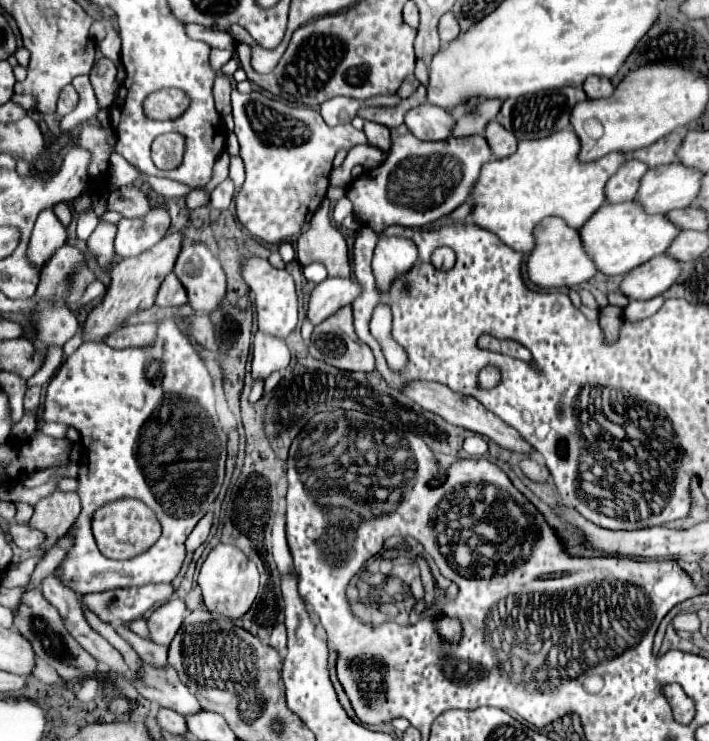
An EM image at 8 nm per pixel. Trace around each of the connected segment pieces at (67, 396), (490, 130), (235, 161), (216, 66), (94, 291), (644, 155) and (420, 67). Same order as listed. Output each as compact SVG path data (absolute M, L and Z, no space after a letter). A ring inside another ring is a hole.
M163 318L157 328L157 338L145 348L113 350L101 342L81 344L57 370L45 392L45 422L63 422L81 432L83 456L79 464L79 488L81 516L75 522L75 546L61 562L63 584L79 594L105 592L113 588L145 586L153 582L171 582L185 560L185 540L195 524L211 510L225 474L225 444L227 438L219 428L215 414L215 390L211 374L201 360L199 352L191 348L191 342L179 332L171 318ZM121 498L135 498L145 502L163 526L159 544L133 560L109 560L105 558L93 538L91 520L99 504L109 504Z
M491 120L487 124L487 142L491 146L493 158L511 156L517 150L517 138L511 132L507 132L497 120Z
M231 156L231 164L229 164L229 176L235 182L235 190L241 188L241 182L245 180L245 172L243 172L243 160L239 156Z
M211 50L211 64L213 64L213 70L221 70L221 66L233 56L231 50Z
M99 280L97 282L93 282L93 284L89 284L87 286L87 290L85 290L85 294L83 294L83 298L81 298L81 302L83 304L87 304L87 302L91 302L91 300L97 300L97 298L101 298L103 294L105 294L105 284L101 284Z
M671 132L669 136L657 140L655 144L635 150L633 156L637 156L637 160L645 162L649 168L661 166L661 164L673 164L677 160L677 150L681 146L683 136L679 132Z
M419 58L416 60L414 74L419 82L427 86L429 82L429 68L428 65L424 62L423 59Z

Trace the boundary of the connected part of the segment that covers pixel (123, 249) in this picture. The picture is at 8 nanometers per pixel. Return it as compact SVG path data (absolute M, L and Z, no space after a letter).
M155 206L145 218L121 218L117 224L115 252L121 258L139 256L167 234L169 216L163 206Z

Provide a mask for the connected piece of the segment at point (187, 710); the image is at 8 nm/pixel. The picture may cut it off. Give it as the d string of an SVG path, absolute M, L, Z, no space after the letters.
M143 664L143 678L135 682L141 696L147 700L171 708L183 716L191 716L201 710L197 698L187 692L185 684L181 684L177 672L173 668L157 670L149 664Z

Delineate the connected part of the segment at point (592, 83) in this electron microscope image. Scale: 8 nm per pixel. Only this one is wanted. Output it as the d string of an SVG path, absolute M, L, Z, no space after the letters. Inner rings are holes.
M589 76L589 80L585 80L583 90L587 92L589 98L607 98L613 94L613 84L609 82L609 78L603 76Z

